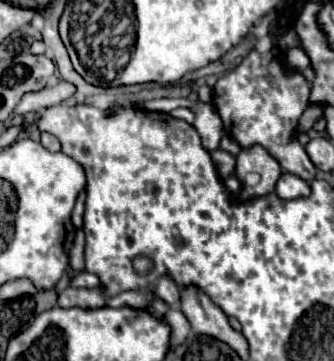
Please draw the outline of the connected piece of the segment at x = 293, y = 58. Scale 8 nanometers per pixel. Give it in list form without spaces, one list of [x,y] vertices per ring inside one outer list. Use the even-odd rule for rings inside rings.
[[[292,48],[286,54],[286,62],[290,62],[290,66],[298,66],[298,70],[304,70],[310,66],[310,58],[306,54],[304,48]]]

